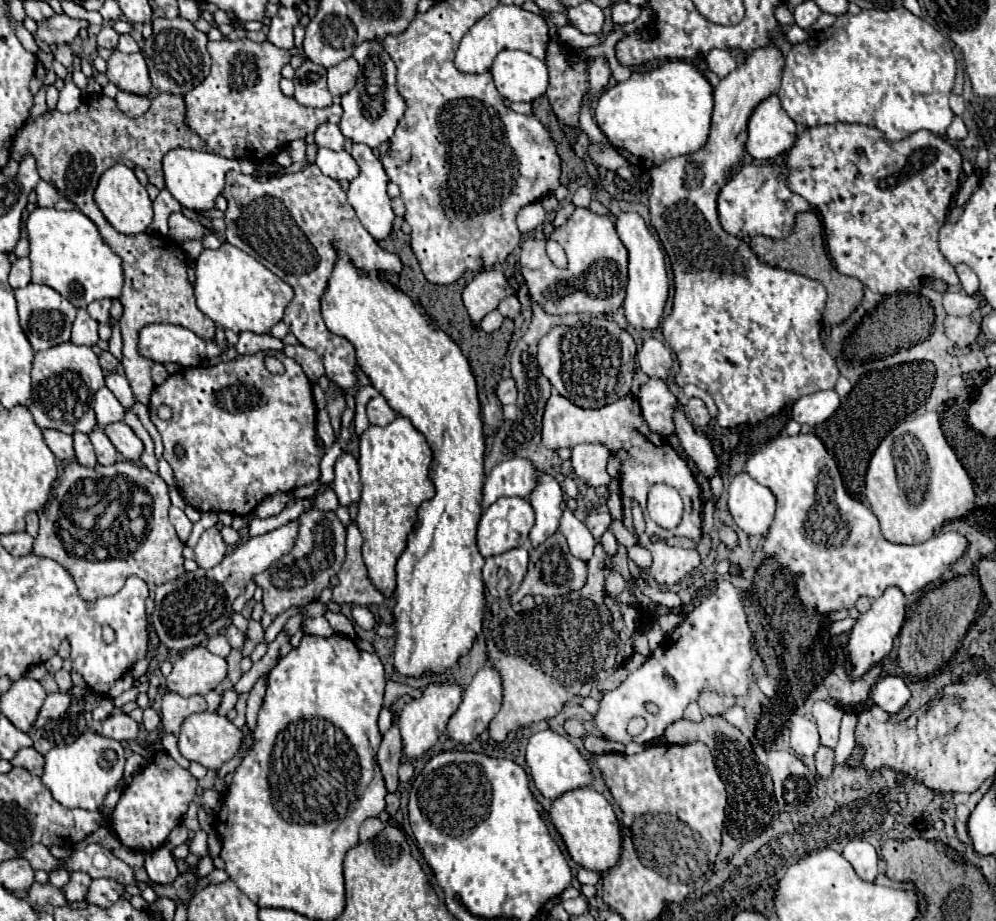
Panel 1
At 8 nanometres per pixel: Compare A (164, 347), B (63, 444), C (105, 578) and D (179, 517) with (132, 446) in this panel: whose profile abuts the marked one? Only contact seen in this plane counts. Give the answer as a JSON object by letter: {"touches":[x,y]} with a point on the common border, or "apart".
{"A":"apart","B":"apart","C":{"touches":[132,461]},"D":"apart"}

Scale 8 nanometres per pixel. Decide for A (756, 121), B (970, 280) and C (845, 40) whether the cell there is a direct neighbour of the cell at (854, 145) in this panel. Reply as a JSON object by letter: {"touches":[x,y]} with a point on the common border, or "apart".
{"A":{"touches":[793,144]},"B":{"touches":[957,276]},"C":{"touches":[880,130]}}

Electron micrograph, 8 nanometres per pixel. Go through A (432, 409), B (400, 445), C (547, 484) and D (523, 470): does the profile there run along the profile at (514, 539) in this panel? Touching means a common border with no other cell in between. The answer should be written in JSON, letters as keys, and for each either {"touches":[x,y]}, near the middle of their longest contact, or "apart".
{"A":{"touches":[476,536]},"B":"apart","C":{"touches":[534,520]},"D":{"touches":[506,496]}}

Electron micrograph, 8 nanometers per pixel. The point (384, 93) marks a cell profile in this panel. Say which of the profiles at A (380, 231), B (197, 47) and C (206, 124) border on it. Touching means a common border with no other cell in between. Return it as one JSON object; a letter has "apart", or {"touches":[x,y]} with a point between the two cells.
{"A":{"touches":[364,144]},"B":"apart","C":{"touches":[342,113]}}

